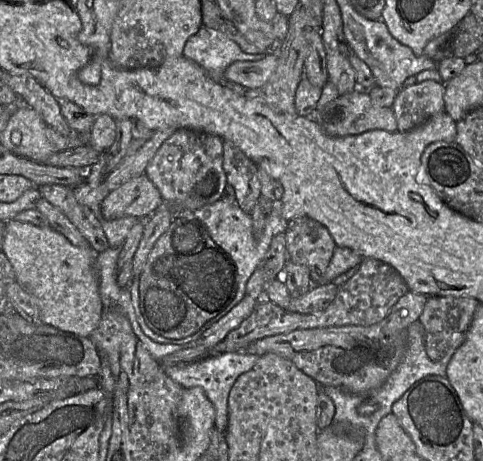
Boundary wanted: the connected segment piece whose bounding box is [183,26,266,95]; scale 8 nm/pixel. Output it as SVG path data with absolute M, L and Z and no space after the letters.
M202 26L196 34L185 43L183 56L200 65L209 76L239 95L245 95L247 88L229 81L224 72L229 65L236 61L259 61L265 53L248 54L239 45L223 33Z

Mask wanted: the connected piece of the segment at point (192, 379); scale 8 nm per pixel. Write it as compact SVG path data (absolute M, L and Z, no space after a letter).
M229 352L219 356L200 359L189 364L163 366L165 373L184 389L200 387L215 408L215 427L225 433L228 426L228 398L229 393L240 375L251 370L260 356L244 352Z

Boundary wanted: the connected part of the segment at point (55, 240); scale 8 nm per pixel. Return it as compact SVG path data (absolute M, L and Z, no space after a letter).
M11 219L5 222L3 250L15 273L16 282L37 301L42 323L62 331L90 337L98 327L103 305L99 292L99 276L95 269L96 253L91 247L77 247L50 226L39 227Z

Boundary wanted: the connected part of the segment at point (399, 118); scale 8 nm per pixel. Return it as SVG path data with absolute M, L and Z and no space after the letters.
M425 80L401 88L391 106L397 122L397 131L410 131L433 115L443 112L444 85Z

